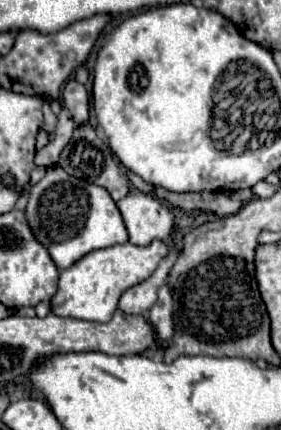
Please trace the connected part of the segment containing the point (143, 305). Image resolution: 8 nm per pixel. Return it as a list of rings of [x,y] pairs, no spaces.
[[[169,251],[167,257],[163,257],[163,261],[159,263],[159,267],[155,269],[155,273],[133,285],[131,289],[127,289],[121,299],[119,299],[119,309],[129,313],[129,315],[139,315],[139,313],[147,313],[151,309],[151,305],[157,301],[157,289],[167,283],[167,273],[171,271],[171,265],[175,263],[177,253]]]

